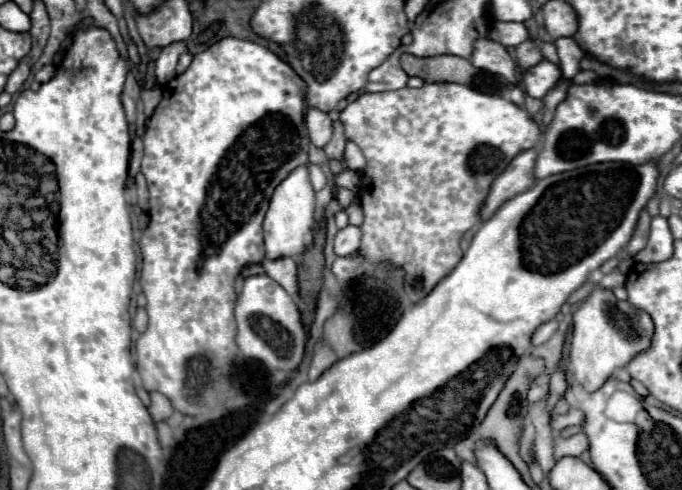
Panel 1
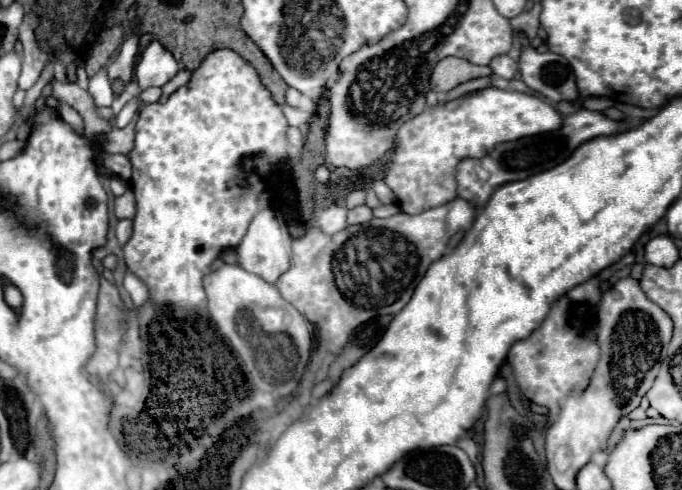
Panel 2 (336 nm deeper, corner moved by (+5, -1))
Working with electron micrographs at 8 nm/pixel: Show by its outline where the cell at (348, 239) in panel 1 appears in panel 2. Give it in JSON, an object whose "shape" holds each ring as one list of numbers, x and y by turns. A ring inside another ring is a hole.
{"shape":[[357,206,349,212,349,224,365,224,373,218,373,210,369,206]]}

